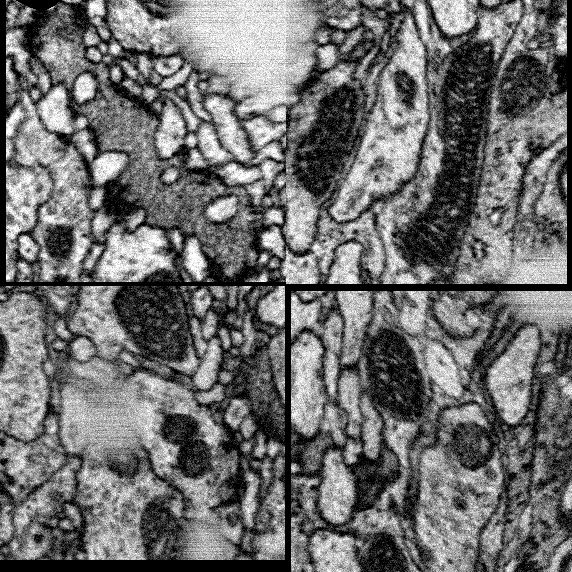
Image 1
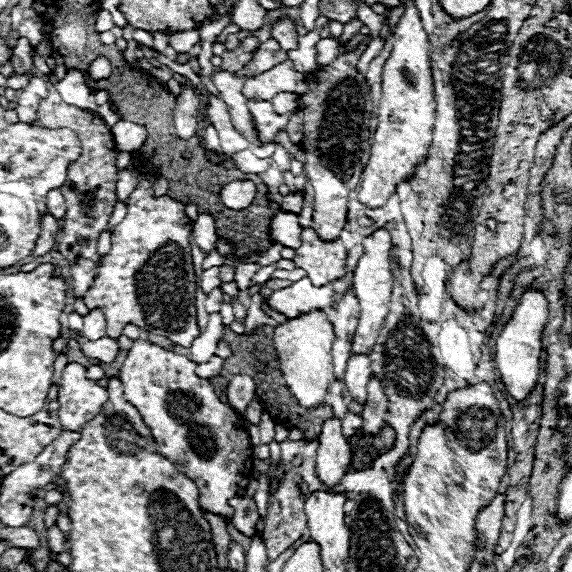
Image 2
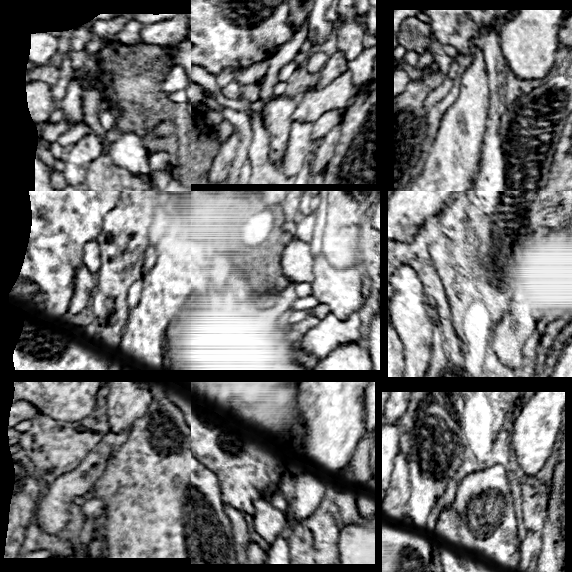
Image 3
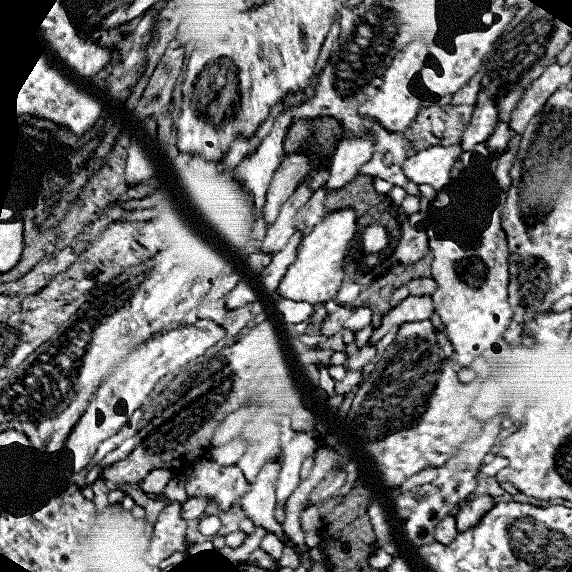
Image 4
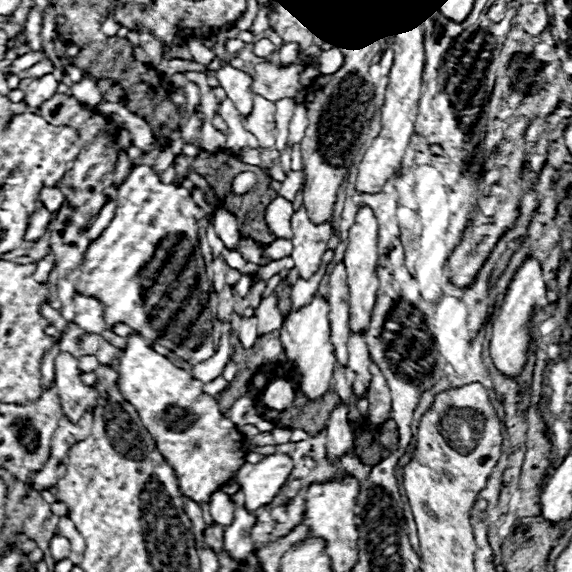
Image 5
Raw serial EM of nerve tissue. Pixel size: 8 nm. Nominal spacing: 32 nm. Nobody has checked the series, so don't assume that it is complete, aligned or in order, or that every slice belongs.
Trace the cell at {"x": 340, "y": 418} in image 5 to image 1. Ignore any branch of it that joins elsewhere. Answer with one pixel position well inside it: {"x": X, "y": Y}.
{"x": 339, "y": 489}

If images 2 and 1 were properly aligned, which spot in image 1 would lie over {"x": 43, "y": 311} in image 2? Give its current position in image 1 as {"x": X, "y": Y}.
{"x": 24, "y": 334}

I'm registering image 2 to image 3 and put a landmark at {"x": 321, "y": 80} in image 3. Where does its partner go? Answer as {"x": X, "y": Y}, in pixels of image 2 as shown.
{"x": 259, "y": 62}

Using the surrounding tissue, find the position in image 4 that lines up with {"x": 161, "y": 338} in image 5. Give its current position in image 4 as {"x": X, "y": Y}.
{"x": 438, "y": 358}

